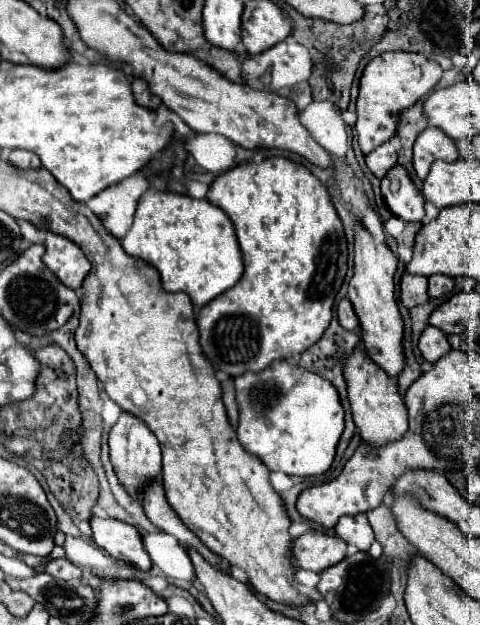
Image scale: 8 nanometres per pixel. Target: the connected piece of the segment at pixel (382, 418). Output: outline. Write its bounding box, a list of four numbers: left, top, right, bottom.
[345,347,407,447]

